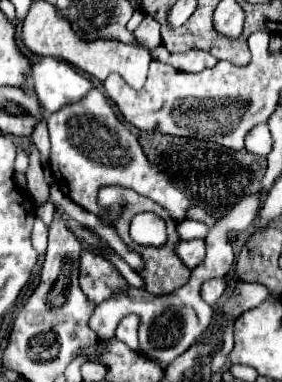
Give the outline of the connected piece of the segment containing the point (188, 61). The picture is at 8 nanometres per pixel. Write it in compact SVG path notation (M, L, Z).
M159 46L157 50L153 50L153 58L167 62L183 72L201 72L201 70L213 68L217 64L217 58L213 58L209 52L191 50L187 54L171 54L169 50L165 50L165 46Z

